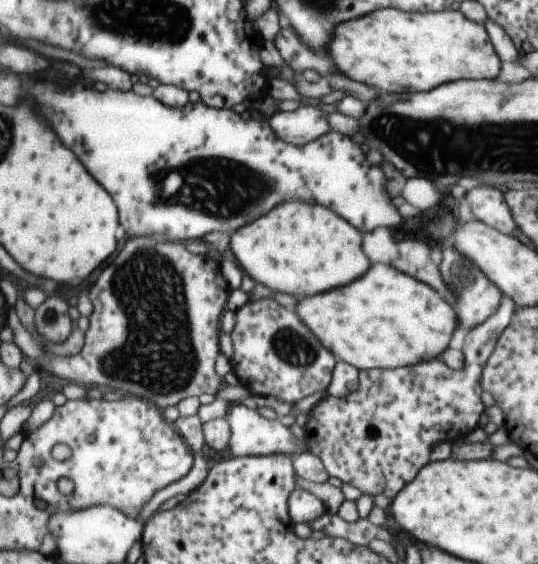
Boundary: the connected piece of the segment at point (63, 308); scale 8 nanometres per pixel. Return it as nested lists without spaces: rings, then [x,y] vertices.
[[[48,297],[35,309],[35,329],[51,343],[63,343],[71,337],[73,319],[69,317],[69,303],[63,297]]]

